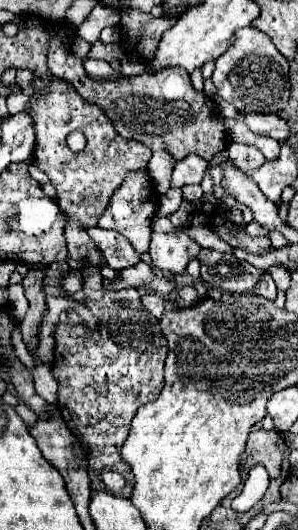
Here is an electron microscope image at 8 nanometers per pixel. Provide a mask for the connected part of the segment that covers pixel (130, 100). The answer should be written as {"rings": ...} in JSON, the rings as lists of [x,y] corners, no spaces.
{"rings":[[[53,38],[49,48],[49,70],[69,74],[69,80],[73,80],[79,96],[99,106],[123,138],[139,140],[151,150],[167,150],[173,156],[173,162],[179,162],[193,152],[205,160],[211,160],[215,154],[225,150],[223,116],[213,100],[209,108],[209,98],[203,92],[193,90],[185,68],[165,68],[157,74],[145,72],[115,80],[89,78],[83,70],[81,58],[67,52],[59,38]]]}

